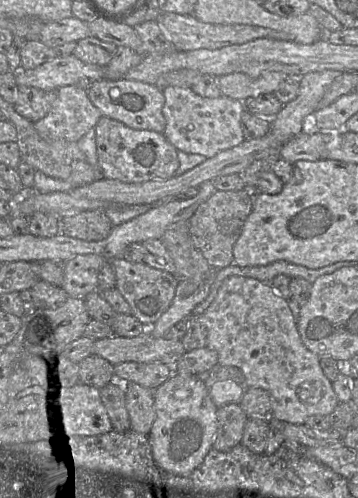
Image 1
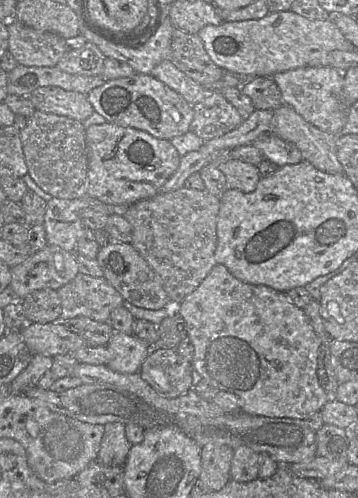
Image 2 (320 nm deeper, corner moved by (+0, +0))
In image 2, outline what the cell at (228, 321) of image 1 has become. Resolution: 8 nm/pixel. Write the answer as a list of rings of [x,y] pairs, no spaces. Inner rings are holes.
[[[216,264],[173,312],[182,316],[186,323],[187,337],[194,346],[194,370],[219,390],[236,395],[240,411],[251,415],[306,420],[332,398],[322,388],[316,374],[321,340],[308,322],[304,309],[295,306],[287,293],[265,285],[245,283],[234,277],[224,265]]]

